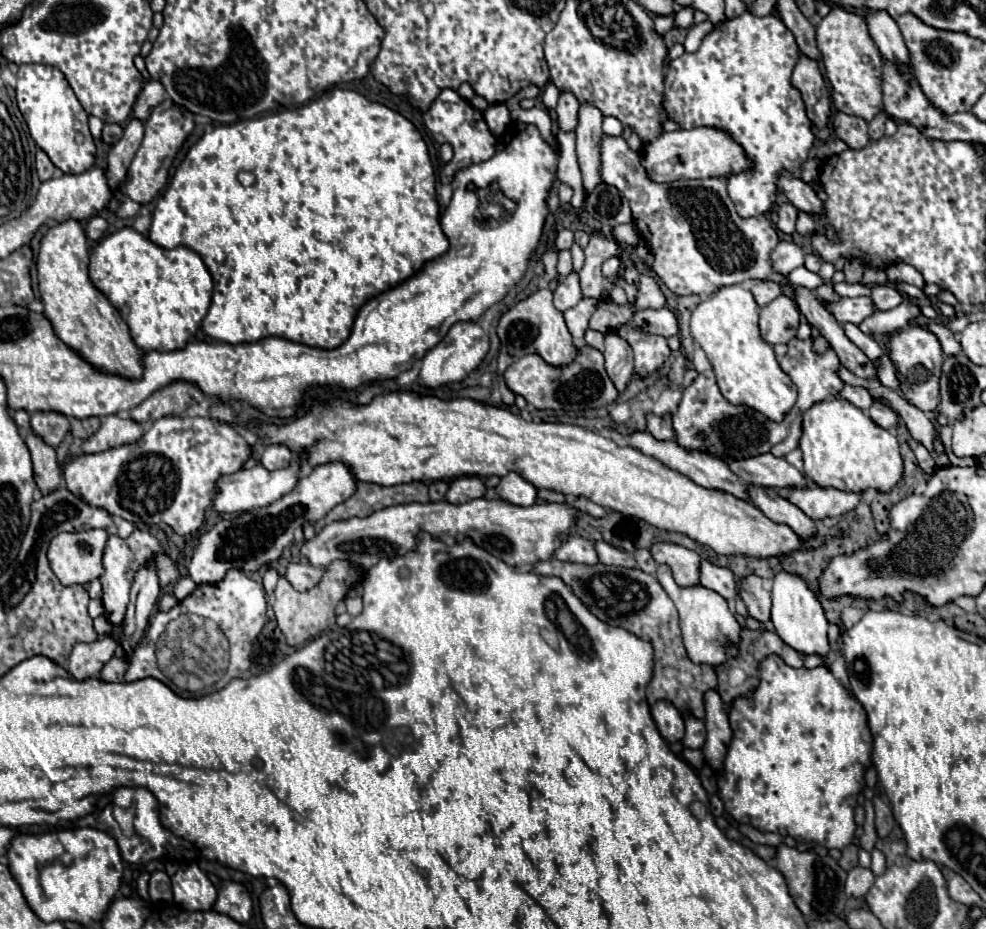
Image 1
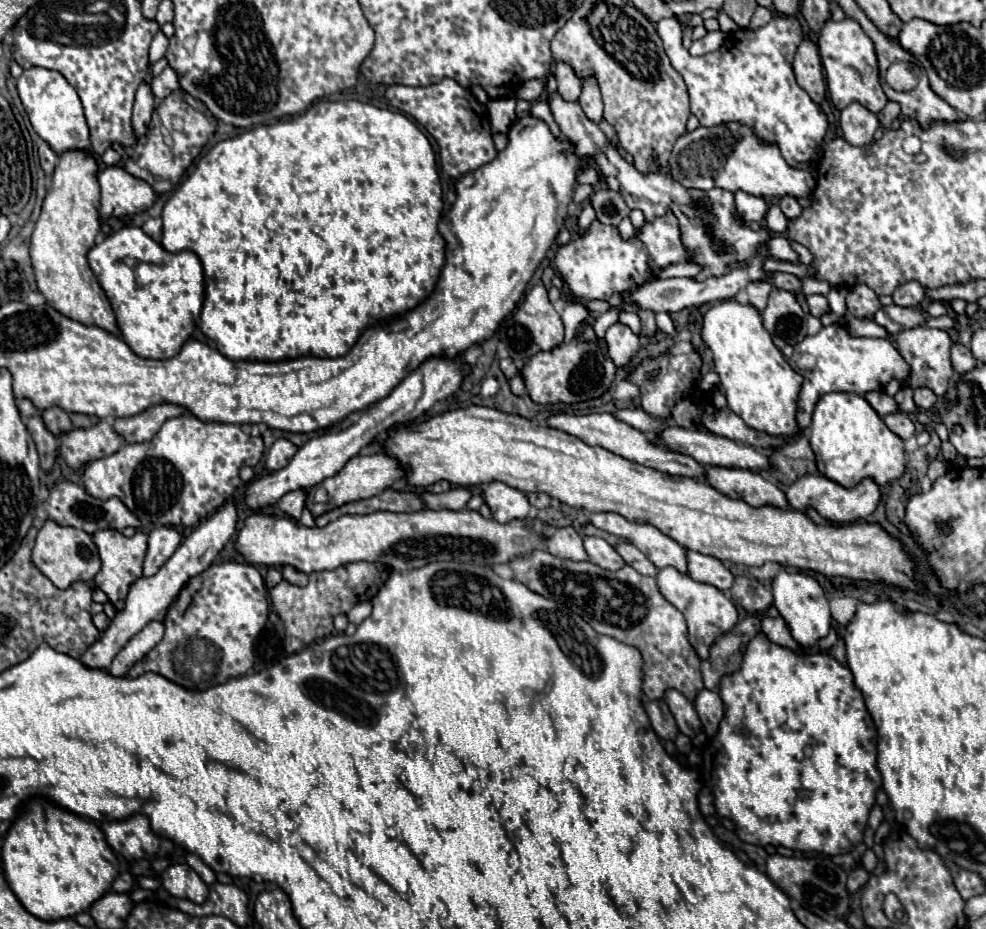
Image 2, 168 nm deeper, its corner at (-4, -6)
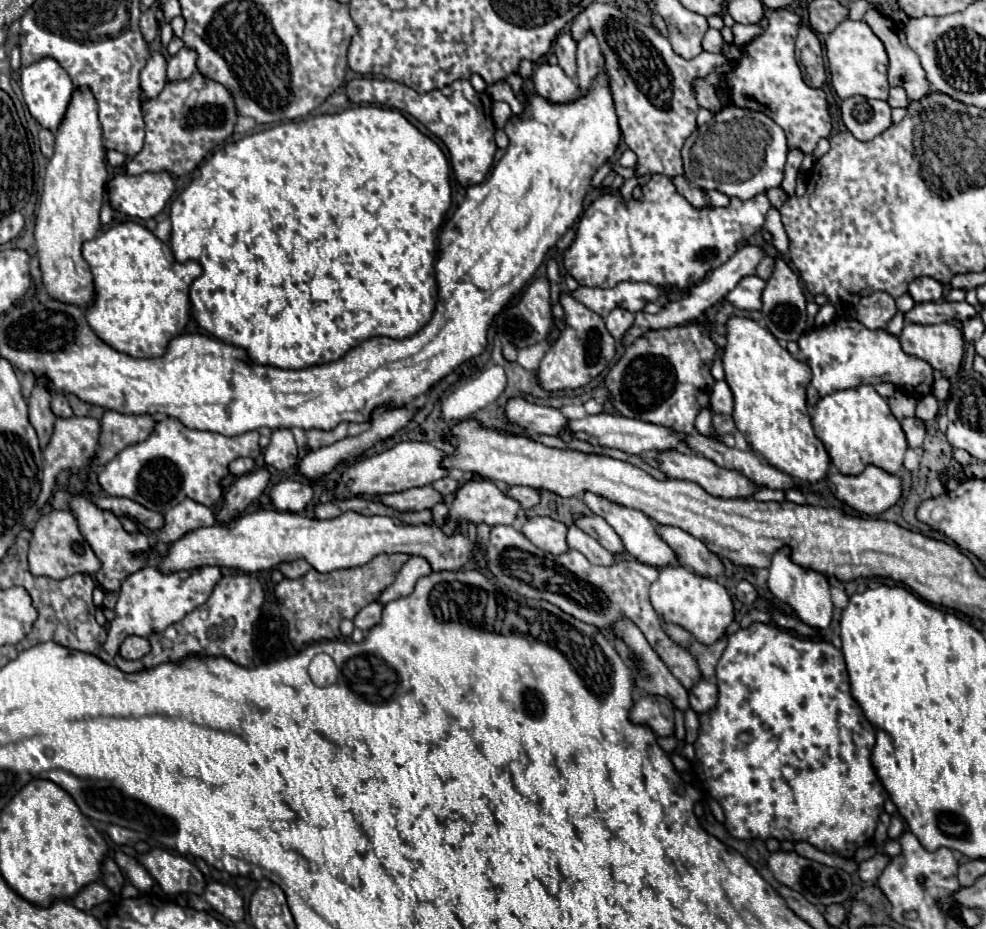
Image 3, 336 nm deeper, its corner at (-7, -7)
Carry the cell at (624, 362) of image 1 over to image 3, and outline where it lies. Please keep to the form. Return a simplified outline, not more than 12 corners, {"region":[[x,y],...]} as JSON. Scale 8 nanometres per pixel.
{"region":[[616,307],[606,317],[606,329],[616,341],[628,331],[634,315]]}

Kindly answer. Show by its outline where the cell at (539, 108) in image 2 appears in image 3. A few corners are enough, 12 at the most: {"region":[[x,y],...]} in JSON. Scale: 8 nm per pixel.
{"region":[[506,81],[488,85],[486,91],[494,101],[506,101],[514,113],[524,111]]}

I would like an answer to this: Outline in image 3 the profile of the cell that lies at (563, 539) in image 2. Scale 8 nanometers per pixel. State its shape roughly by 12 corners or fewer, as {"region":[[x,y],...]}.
{"region":[[530,517],[520,531],[542,551],[568,551],[566,525]]}

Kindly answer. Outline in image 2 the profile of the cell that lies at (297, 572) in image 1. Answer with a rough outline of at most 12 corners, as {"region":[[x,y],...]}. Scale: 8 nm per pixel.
{"region":[[293,566],[283,568],[283,578],[295,586],[305,586],[309,576]]}

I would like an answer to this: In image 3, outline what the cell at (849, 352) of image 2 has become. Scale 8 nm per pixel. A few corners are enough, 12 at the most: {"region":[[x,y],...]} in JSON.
{"region":[[840,317],[798,339],[820,395],[884,381],[932,393],[930,363]]}

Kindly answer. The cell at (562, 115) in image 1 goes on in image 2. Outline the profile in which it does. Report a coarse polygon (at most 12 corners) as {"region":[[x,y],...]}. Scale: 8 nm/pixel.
{"region":[[567,64],[555,66],[557,92],[565,102],[577,102],[581,80]]}

